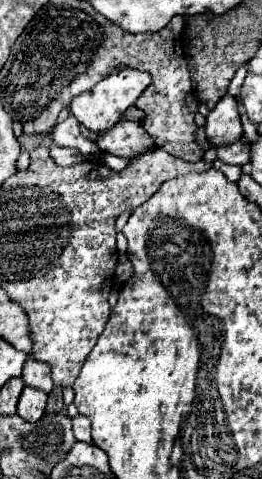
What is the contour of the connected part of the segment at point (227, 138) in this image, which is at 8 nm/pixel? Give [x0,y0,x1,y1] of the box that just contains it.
[205,96,243,146]

